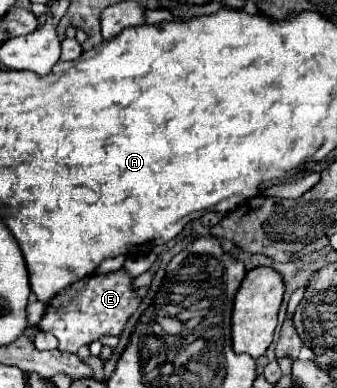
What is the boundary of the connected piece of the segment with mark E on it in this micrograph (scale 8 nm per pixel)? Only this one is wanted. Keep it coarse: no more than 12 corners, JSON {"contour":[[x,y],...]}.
{"contour":[[125,270],[57,294],[41,330],[75,354],[119,336],[141,298]]}

